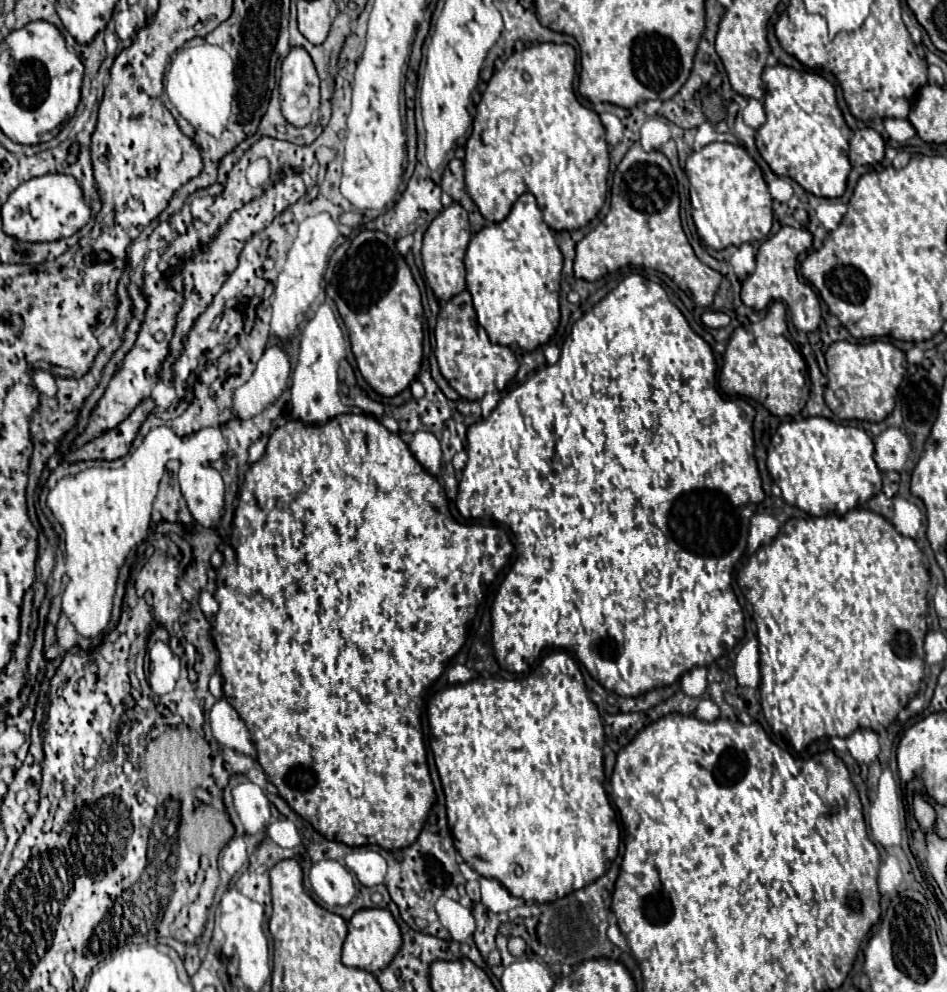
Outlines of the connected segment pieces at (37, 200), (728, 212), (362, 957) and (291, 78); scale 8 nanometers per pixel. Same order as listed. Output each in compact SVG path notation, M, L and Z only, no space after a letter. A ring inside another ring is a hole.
M47 173L19 185L3 203L1 217L3 217L3 231L15 237L17 241L45 243L45 241L71 237L71 233L77 233L91 219L91 207L85 195L81 195L81 189L71 175ZM59 195L61 195L61 205L65 207L59 207ZM63 195L65 195L65 203L63 203Z
M709 143L687 157L685 173L689 179L691 215L705 245L721 251L731 245L761 241L771 231L771 195L761 169L745 147L733 143Z
M379 907L361 909L349 921L349 933L347 933L347 939L343 943L341 961L347 967L355 967L355 969L375 973L375 971L381 971L383 967L387 967L391 963L391 959L401 949L401 943L403 941L401 941L399 925L395 923L393 915L387 909L379 909Z
M293 47L281 67L281 111L295 125L305 127L313 111L319 109L319 77L311 57L303 47Z

